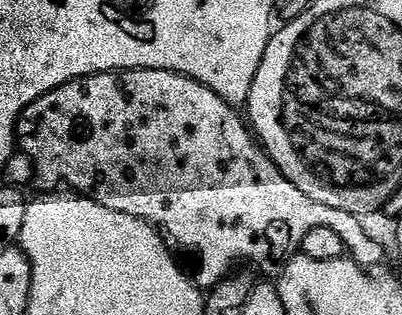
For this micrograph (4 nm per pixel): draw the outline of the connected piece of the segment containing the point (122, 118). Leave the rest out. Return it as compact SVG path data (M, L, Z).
M127 69L115 73L96 73L90 77L80 77L66 85L55 87L47 95L35 99L31 107L23 111L23 115L17 121L17 145L20 152L26 153L33 164L36 188L41 188L46 194L53 195L58 191L65 191L90 197L95 203L107 207L111 211L119 211L123 215L131 215L135 219L143 219L154 229L160 231L178 250L186 249L191 256L197 260L197 277L195 273L195 284L202 291L212 291L220 281L225 280L234 272L233 261L246 261L265 273L276 274L279 267L284 266L290 257L300 250L303 243L303 235L315 227L331 227L339 239L343 239L348 256L353 262L366 271L373 271L376 265L385 261L385 249L365 230L366 222L347 211L339 211L339 207L326 207L323 203L315 203L295 183L291 183L279 171L276 165L264 148L259 144L256 136L251 132L246 118L241 117L234 106L229 105L215 91L208 89L203 83L195 79L185 77L181 73L172 73L166 69Z

